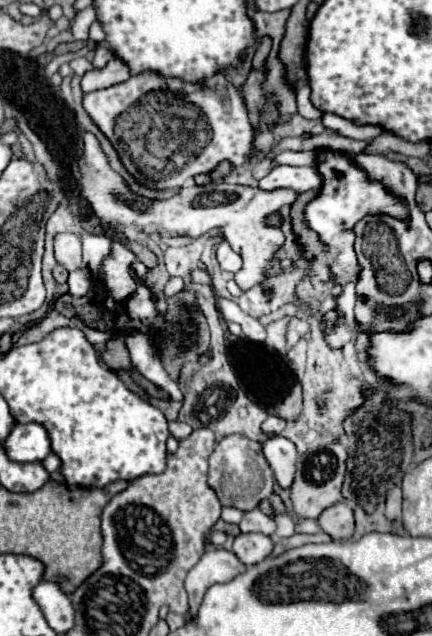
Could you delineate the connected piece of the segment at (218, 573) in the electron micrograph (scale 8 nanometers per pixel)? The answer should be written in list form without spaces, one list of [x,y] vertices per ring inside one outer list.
[[[210,549],[202,555],[202,559],[190,569],[186,577],[186,591],[190,599],[190,615],[198,611],[202,603],[202,595],[214,583],[226,583],[240,575],[246,567],[240,559],[226,549]]]

